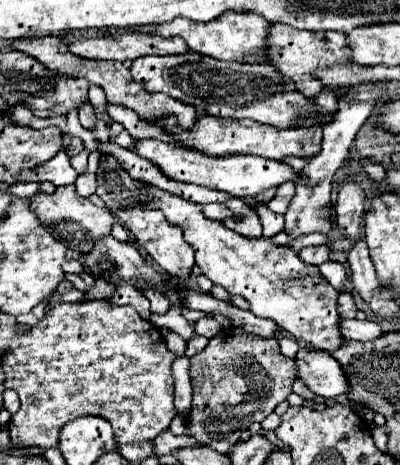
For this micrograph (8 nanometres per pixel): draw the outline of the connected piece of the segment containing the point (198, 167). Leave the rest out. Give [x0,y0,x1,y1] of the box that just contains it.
[135,139,309,197]

